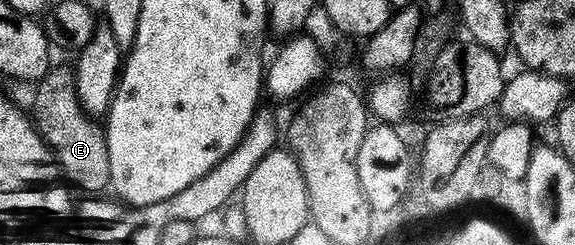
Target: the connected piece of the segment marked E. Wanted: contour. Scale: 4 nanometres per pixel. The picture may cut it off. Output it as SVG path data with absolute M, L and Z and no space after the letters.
M49 67L48 71L40 77L35 88L36 97L32 100L30 119L35 124L40 137L48 143L48 149L52 151L59 175L64 175L73 189L81 188L81 193L103 193L109 187L111 178L105 129L85 113L83 106L79 104L73 73L68 68Z

